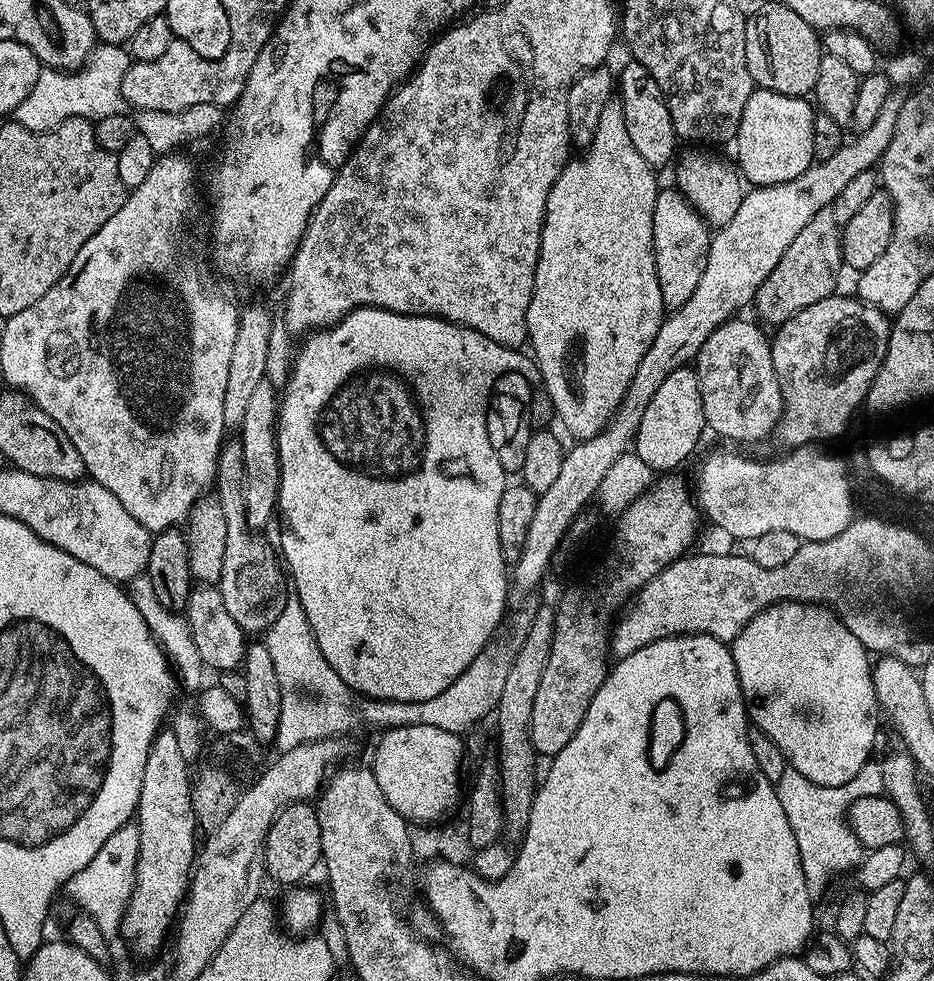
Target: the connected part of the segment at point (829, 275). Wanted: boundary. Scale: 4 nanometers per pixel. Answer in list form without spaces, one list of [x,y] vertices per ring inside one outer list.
[[[831,208],[818,210],[818,214],[814,214],[810,222],[806,222],[806,227],[800,231],[798,238],[794,238],[786,254],[782,254],[782,262],[778,262],[778,266],[770,270],[770,278],[766,278],[766,282],[762,282],[762,286],[756,291],[754,309],[765,325],[785,324],[787,320],[794,318],[794,314],[798,314],[798,310],[806,310],[806,306],[814,306],[814,302],[822,302],[822,298],[837,291],[836,275],[844,264],[840,245],[841,231],[842,225],[834,218]]]

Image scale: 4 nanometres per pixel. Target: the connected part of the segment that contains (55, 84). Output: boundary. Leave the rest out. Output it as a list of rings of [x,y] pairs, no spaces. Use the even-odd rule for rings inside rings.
[[[101,43],[84,66],[75,72],[41,67],[34,90],[30,90],[30,94],[26,94],[23,102],[16,107],[15,123],[26,126],[32,132],[49,132],[66,118],[80,116],[95,122],[110,114],[124,112],[126,105],[122,98],[122,78],[126,78],[129,63],[129,53],[121,45]]]

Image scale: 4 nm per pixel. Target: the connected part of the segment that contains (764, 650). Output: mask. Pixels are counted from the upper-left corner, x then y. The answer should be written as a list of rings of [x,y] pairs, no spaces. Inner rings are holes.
[[[786,600],[782,604],[775,604],[766,610],[762,610],[744,627],[742,634],[738,634],[736,640],[731,641],[734,666],[737,668],[738,682],[744,695],[744,706],[748,709],[748,719],[755,727],[758,727],[770,738],[774,738],[778,750],[788,760],[788,767],[798,770],[802,778],[810,778],[818,786],[842,786],[847,780],[852,780],[862,770],[862,766],[869,763],[872,747],[876,744],[876,714],[878,705],[876,702],[874,682],[872,681],[873,661],[867,648],[850,634],[850,630],[840,617],[827,606],[819,604],[800,604],[797,600]]]

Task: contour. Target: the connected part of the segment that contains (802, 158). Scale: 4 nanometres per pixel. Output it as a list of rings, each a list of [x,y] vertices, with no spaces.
[[[761,87],[753,90],[746,110],[742,110],[734,141],[734,160],[743,179],[765,188],[798,178],[814,162],[815,117],[813,105],[803,96],[787,96]]]

